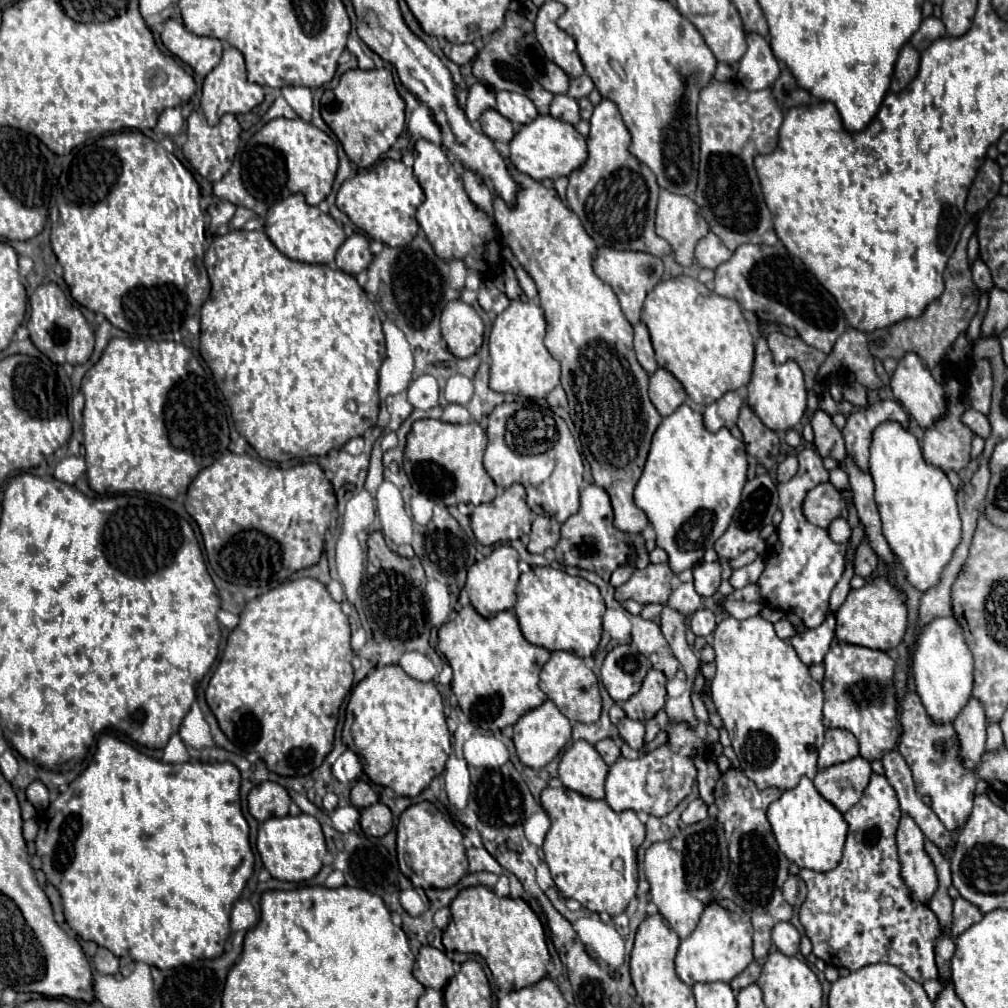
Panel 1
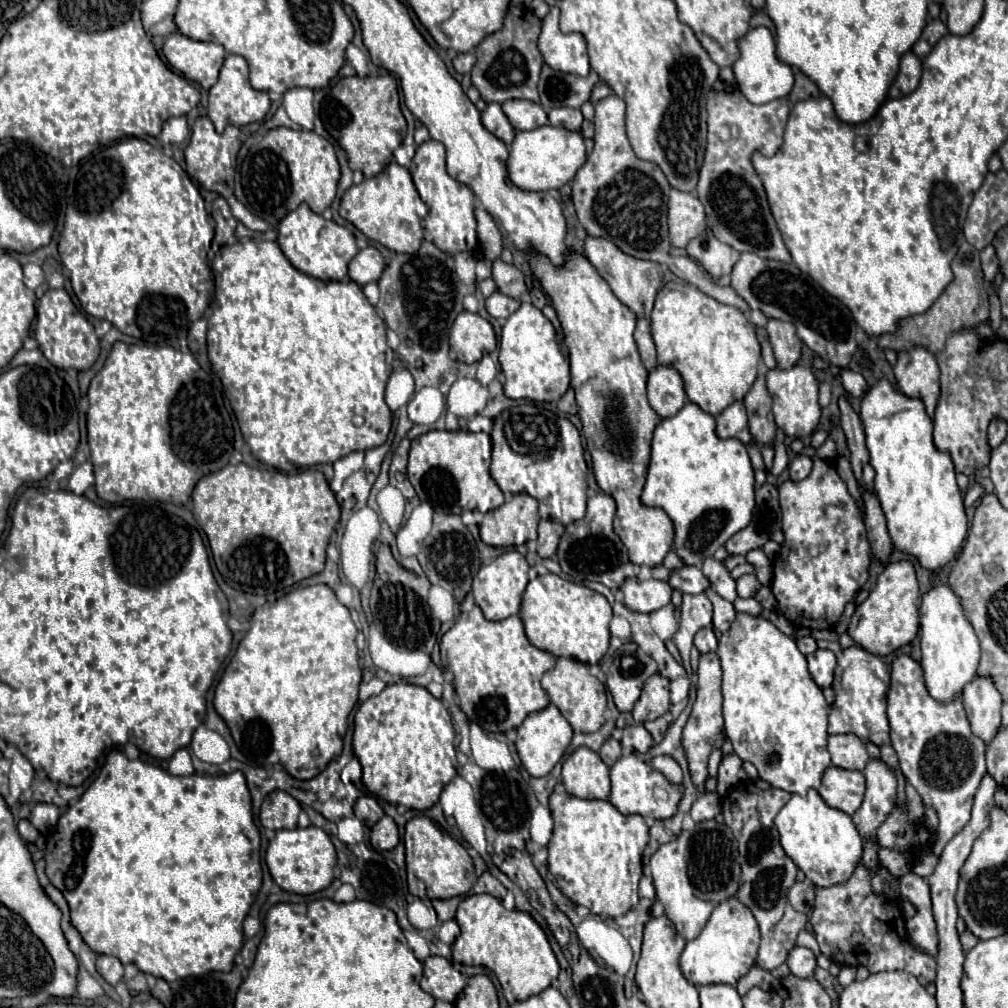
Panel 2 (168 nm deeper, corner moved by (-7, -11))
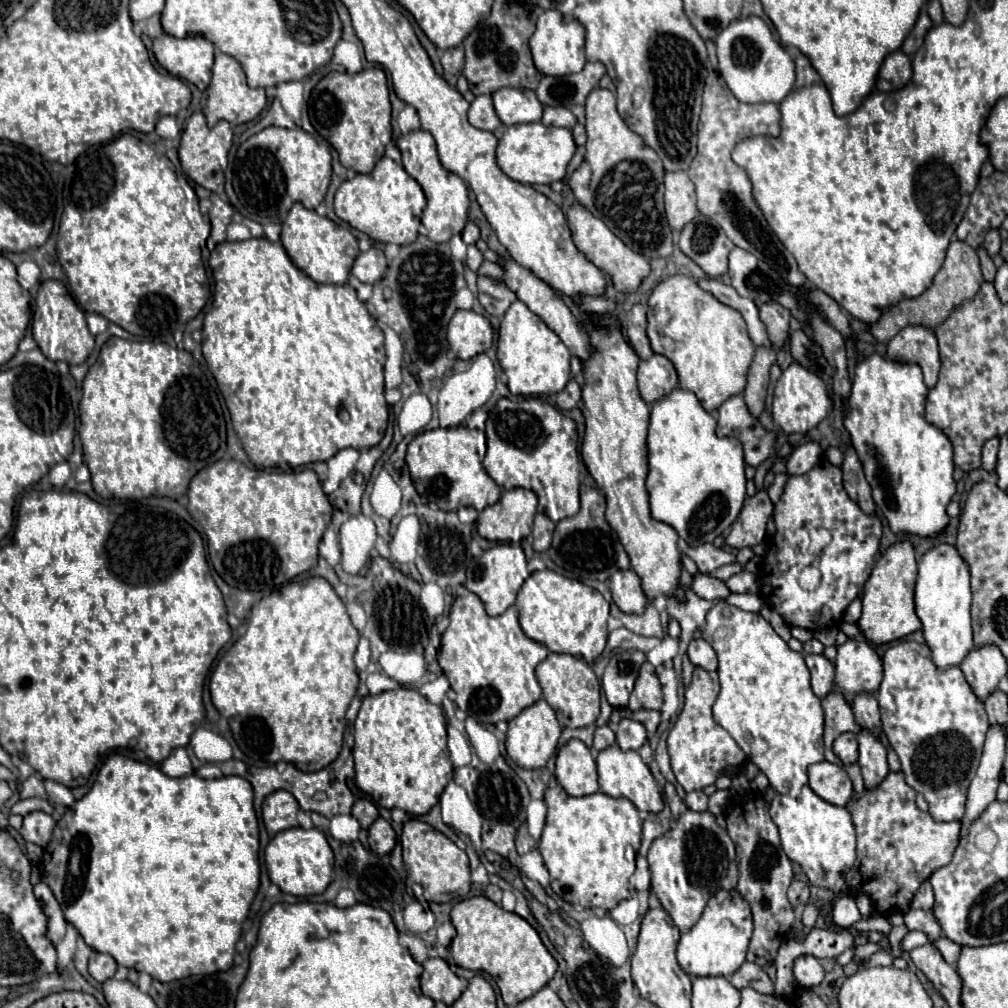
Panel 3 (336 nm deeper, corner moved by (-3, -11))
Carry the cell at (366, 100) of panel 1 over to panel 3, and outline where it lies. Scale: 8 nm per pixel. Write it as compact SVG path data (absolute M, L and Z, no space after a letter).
M380 68L360 70L358 74L326 74L310 94L308 114L316 132L338 150L340 164L360 174L372 172L384 156L384 146L392 140L390 92L386 74Z

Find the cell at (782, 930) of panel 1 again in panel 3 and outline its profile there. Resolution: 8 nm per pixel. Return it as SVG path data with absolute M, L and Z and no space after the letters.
M800 956L794 962L794 976L802 988L816 988L824 980L824 970L814 956Z

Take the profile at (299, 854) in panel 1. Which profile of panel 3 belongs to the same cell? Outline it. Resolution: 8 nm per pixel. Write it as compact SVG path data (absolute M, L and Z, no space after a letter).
M290 828L278 832L264 850L264 860L268 868L270 880L286 894L294 896L314 896L322 894L330 884L330 874L334 868L334 854L326 842L326 836L318 830L304 830L304 828Z

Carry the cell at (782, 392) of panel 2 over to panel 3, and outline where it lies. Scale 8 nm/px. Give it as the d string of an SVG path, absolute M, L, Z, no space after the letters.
M792 362L782 376L776 382L774 388L774 400L772 400L772 418L774 422L786 432L800 432L806 434L808 430L812 430L818 422L822 422L832 410L832 398L828 392L828 386L822 378L818 378L816 374L808 372L806 368L802 368L800 364Z

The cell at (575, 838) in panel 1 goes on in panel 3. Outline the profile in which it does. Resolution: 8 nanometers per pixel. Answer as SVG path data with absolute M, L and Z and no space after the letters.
M560 784L546 788L544 802L548 814L538 848L550 872L554 894L570 904L578 902L584 908L610 912L620 900L630 896L628 880L634 870L624 850L628 844L632 844L634 850L640 848L642 820L636 806L628 798L612 798L604 792L574 798L568 796Z

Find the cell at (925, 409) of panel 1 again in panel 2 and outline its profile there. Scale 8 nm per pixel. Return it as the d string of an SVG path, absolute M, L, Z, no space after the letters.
M916 346L910 352L900 352L894 366L894 376L898 390L908 398L922 400L926 414L932 418L940 398L940 370L934 354L922 346Z

